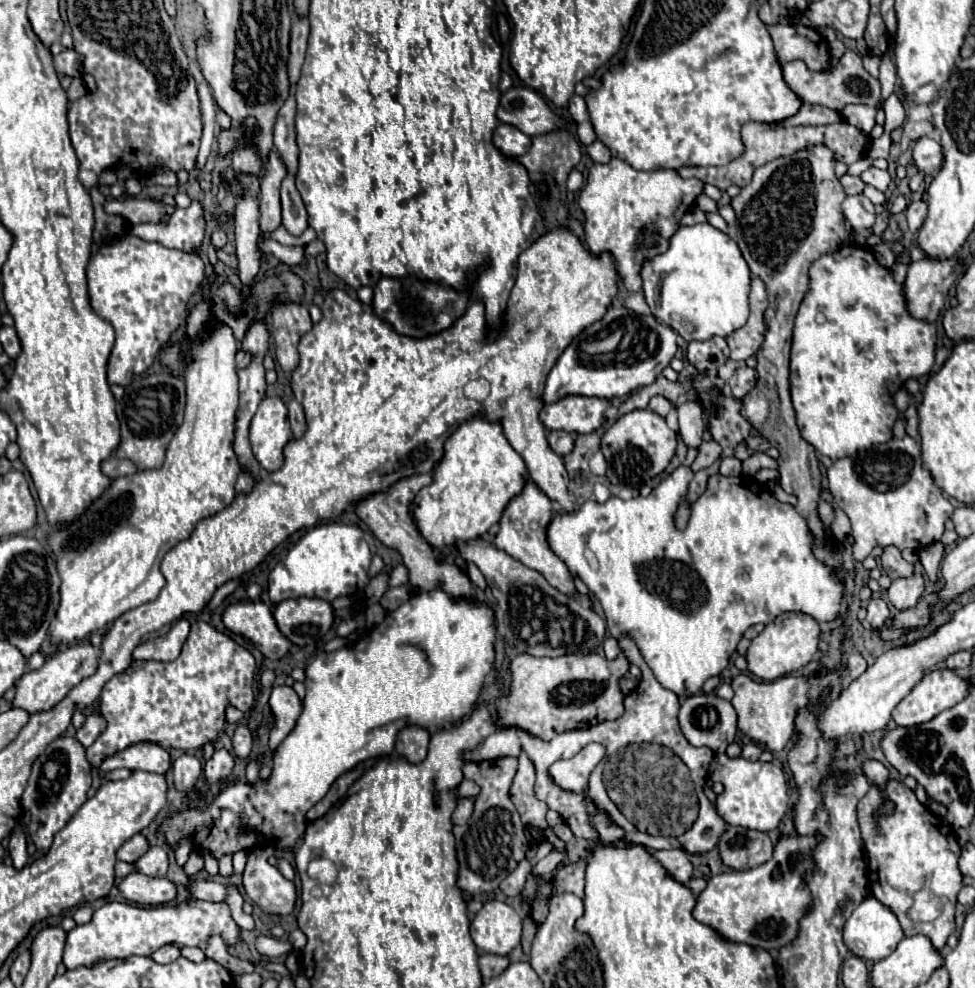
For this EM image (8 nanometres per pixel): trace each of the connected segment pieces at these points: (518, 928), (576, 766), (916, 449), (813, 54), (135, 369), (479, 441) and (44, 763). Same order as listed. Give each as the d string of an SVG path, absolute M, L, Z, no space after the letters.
M488 901L470 923L470 935L484 953L508 955L522 935L522 919L504 901Z
M594 743L594 749L582 749L572 759L556 761L548 769L548 775L558 787L574 793L584 793L588 789L588 777L594 771L594 767L600 763L604 753L606 749L600 743L598 745Z
M908 435L890 439L882 449L868 449L866 453L834 461L828 469L828 489L836 505L848 515L852 523L852 555L864 561L874 547L896 545L898 549L922 549L940 541L944 523L954 507L942 497L934 485L932 475L920 463L920 445Z
M776 24L768 27L780 63L802 59L810 71L823 71L830 65L828 43L814 29L801 24Z
M128 235L118 245L98 249L88 263L86 277L94 313L106 319L116 333L108 359L108 383L126 387L134 375L152 365L158 351L182 323L188 301L204 279L204 263L194 253L172 251Z
M470 419L462 423L444 443L444 455L432 471L432 483L422 487L414 497L414 523L420 535L432 549L442 549L454 545L454 541L472 541L490 531L498 523L504 503L524 489L526 465L504 439L500 423L488 423L486 419Z
M62 735L54 739L44 749L44 753L34 761L32 773L28 777L28 785L22 795L22 805L32 813L32 823L28 825L28 831L40 853L48 851L56 831L60 831L86 801L86 793L92 783L90 771L92 767L86 759L86 749L76 737L70 735Z

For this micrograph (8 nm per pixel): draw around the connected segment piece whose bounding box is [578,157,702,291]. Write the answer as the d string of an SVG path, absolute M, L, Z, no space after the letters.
M612 159L606 165L594 163L588 171L586 185L580 191L578 205L584 211L586 245L592 253L610 251L616 257L616 267L628 291L642 291L640 267L644 257L664 253L668 239L656 241L660 229L670 229L670 237L680 227L680 217L690 203L702 193L698 179L682 179L676 171L636 171L622 159Z

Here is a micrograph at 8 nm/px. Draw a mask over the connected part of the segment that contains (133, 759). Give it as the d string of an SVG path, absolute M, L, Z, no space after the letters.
M138 743L138 745L132 745L132 747L112 755L112 757L104 759L102 765L98 767L98 773L102 775L102 773L114 771L120 767L164 775L170 769L170 759L168 759L168 751L162 749L160 745Z

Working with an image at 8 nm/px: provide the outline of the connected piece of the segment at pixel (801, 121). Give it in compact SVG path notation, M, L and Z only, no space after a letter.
M802 103L798 115L788 117L782 121L782 125L828 125L828 123L838 123L842 115L838 111L832 111L824 105L812 105L812 103Z

